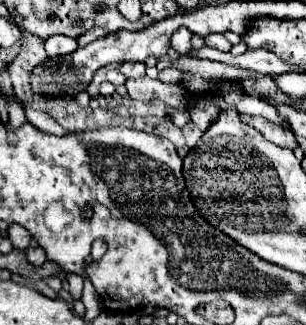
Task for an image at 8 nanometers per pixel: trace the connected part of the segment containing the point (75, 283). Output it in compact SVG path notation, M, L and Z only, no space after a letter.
M68 273L66 277L69 283L69 293L71 294L72 298L80 299L84 286L83 278L74 273Z

